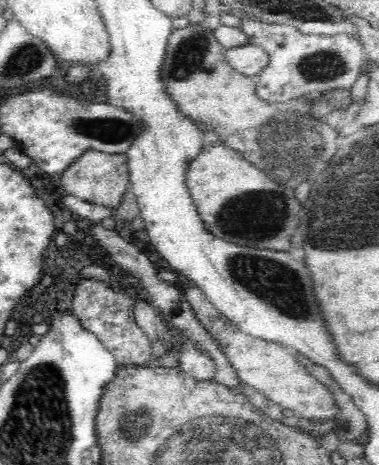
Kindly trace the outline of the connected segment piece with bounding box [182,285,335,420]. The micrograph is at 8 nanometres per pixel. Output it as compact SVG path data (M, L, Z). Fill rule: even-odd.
M198 285L187 288L182 294L195 318L221 347L245 386L258 391L282 410L292 410L303 418L327 420L335 414L332 395L318 380L306 373L303 366L294 358L290 348L242 332L212 305Z

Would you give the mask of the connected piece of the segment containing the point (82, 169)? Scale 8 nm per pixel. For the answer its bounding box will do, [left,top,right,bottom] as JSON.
[61,150,129,206]

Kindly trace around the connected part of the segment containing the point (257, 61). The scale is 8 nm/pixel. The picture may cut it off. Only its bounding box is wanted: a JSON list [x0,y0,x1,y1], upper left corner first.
[224,43,270,77]

